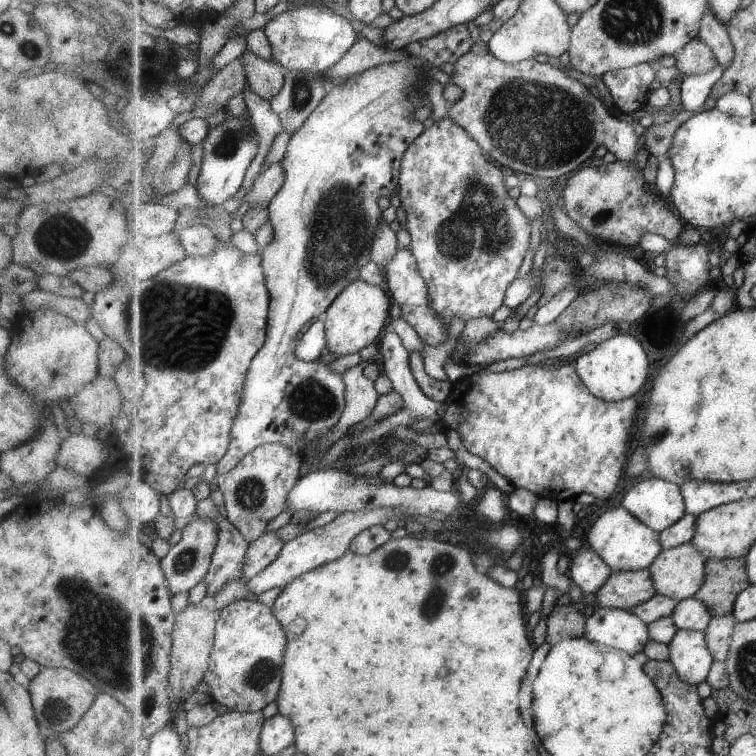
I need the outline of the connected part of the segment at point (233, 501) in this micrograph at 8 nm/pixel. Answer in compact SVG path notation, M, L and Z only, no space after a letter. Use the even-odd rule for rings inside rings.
M262 444L252 450L233 470L217 475L226 517L252 543L268 531L269 523L289 508L289 494L302 477L303 456L283 444Z

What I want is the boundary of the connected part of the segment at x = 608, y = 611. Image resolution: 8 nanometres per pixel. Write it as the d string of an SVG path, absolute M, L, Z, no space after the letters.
M609 607L595 609L588 618L584 637L631 655L644 652L651 640L649 626L637 614Z

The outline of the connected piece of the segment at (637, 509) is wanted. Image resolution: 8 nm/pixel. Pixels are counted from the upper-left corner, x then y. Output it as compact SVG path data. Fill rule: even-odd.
M657 477L635 484L626 492L621 504L647 526L660 533L687 513L682 488Z

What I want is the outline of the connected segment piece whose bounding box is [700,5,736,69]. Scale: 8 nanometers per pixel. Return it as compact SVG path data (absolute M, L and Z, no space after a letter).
M707 5L707 12L701 24L700 38L711 47L721 66L724 69L729 68L735 60L735 46L727 27L715 16L715 12L709 5Z

